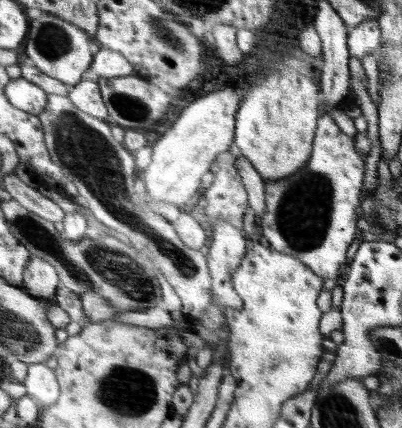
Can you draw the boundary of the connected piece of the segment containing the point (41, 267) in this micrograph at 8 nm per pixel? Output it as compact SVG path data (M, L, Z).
M33 254L23 287L35 297L54 302L61 285L61 277L55 267Z

